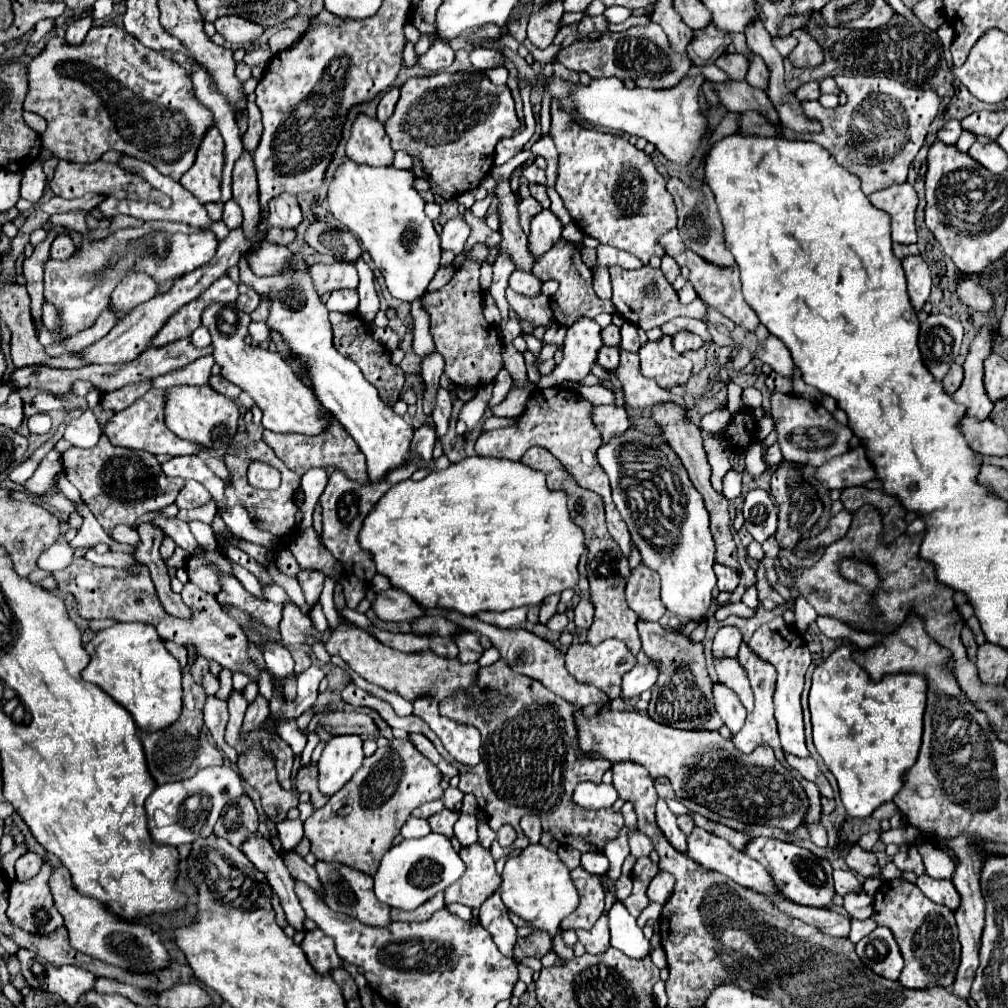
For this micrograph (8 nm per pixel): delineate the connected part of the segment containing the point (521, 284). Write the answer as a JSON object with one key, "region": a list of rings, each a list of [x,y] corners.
{"region":[[[516,270],[510,276],[510,288],[518,294],[528,296],[528,298],[542,294],[542,282],[532,272],[522,272],[522,270]]]}

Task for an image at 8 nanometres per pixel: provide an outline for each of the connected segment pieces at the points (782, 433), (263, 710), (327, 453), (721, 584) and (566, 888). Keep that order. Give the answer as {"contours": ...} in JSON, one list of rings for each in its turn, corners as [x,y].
{"contours":[[[[774,392],[770,396],[770,402],[772,402],[770,416],[774,420],[774,428],[778,436],[776,442],[780,444],[782,458],[786,462],[818,468],[820,464],[848,450],[848,442],[852,438],[850,428],[844,424],[838,424],[822,404],[812,404],[810,400],[804,400],[804,398],[798,400],[794,394],[782,394],[782,392]]],[[[258,696],[246,710],[246,716],[244,716],[244,724],[242,724],[242,738],[246,738],[248,732],[254,732],[258,728],[262,728],[262,724],[266,722],[266,718],[270,716],[270,708],[268,708],[268,702]]],[[[334,420],[330,428],[326,428],[326,436],[302,436],[302,434],[274,434],[270,430],[264,430],[264,442],[276,452],[276,456],[294,472],[300,476],[310,468],[342,468],[352,480],[368,482],[366,474],[366,458],[362,456],[358,444],[354,444],[354,438]]],[[[716,564],[714,572],[716,572],[716,578],[718,578],[718,584],[716,584],[718,590],[724,590],[724,592],[734,592],[736,590],[740,578],[738,578],[738,574],[732,568]]],[[[530,844],[522,850],[520,856],[508,858],[504,872],[502,872],[502,886],[500,886],[502,902],[508,910],[518,914],[522,920],[532,924],[534,928],[548,930],[552,938],[554,951],[554,938],[556,930],[564,916],[572,914],[578,908],[578,892],[572,884],[568,866],[560,860],[560,856],[542,844]]]]}

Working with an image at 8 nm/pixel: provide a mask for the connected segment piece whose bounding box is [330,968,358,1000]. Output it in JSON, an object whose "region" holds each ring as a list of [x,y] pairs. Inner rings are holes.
{"region":[[[334,968],[330,972],[332,980],[344,990],[344,998],[350,1000],[350,998],[358,998],[358,988],[356,988],[356,982],[352,980],[352,976],[344,970],[344,968]]]}

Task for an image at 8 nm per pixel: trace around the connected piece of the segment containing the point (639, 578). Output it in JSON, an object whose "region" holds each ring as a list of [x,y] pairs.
{"region":[[[638,564],[626,580],[626,602],[640,620],[658,622],[666,606],[660,600],[660,576],[646,564]]]}

